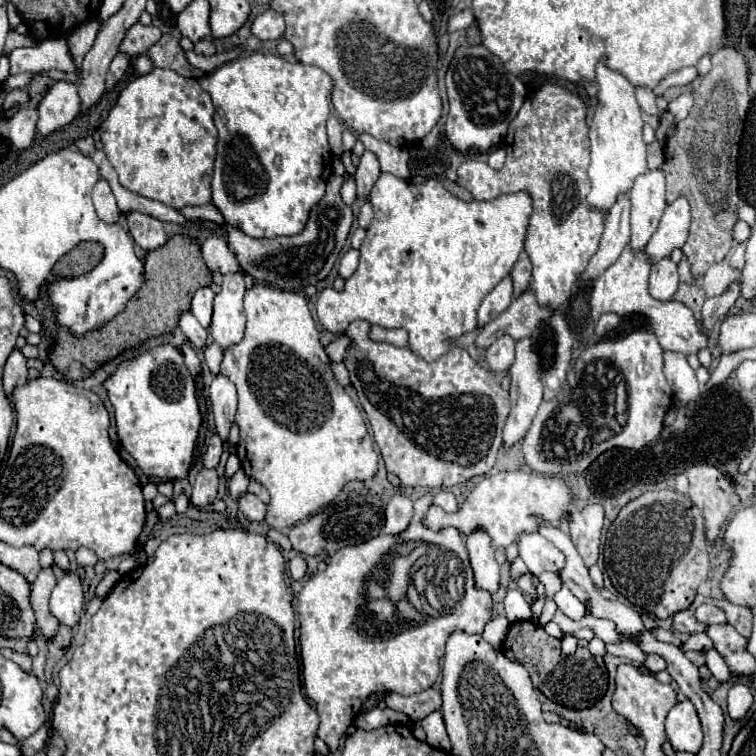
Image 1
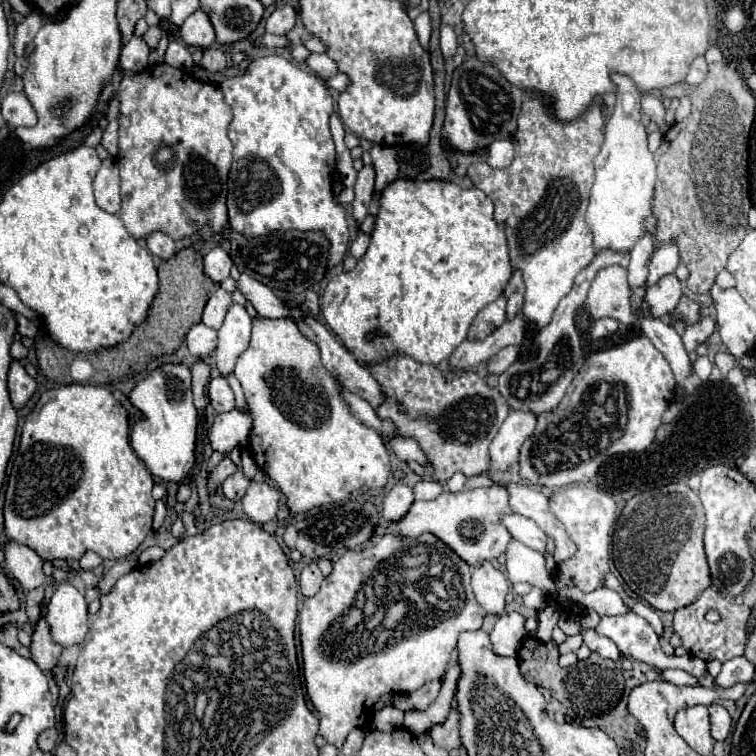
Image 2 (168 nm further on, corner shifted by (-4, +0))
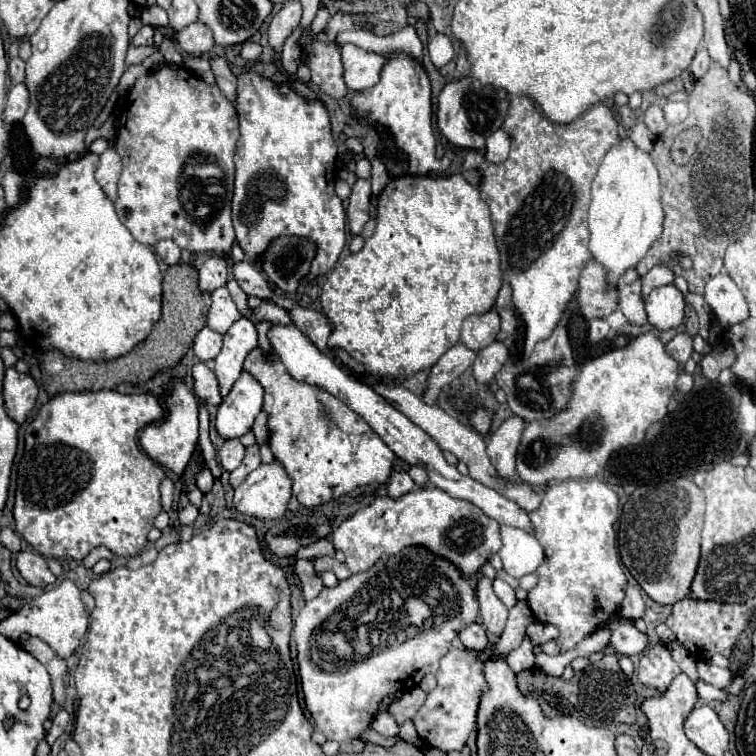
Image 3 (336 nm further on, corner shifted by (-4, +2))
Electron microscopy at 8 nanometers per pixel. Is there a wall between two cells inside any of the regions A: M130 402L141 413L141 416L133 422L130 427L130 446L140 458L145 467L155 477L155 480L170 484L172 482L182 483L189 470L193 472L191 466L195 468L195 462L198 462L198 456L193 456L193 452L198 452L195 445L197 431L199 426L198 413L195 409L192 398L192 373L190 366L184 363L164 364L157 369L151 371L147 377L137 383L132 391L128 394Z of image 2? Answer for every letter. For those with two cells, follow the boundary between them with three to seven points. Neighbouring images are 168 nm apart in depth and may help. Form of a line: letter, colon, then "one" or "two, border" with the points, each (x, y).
A: one

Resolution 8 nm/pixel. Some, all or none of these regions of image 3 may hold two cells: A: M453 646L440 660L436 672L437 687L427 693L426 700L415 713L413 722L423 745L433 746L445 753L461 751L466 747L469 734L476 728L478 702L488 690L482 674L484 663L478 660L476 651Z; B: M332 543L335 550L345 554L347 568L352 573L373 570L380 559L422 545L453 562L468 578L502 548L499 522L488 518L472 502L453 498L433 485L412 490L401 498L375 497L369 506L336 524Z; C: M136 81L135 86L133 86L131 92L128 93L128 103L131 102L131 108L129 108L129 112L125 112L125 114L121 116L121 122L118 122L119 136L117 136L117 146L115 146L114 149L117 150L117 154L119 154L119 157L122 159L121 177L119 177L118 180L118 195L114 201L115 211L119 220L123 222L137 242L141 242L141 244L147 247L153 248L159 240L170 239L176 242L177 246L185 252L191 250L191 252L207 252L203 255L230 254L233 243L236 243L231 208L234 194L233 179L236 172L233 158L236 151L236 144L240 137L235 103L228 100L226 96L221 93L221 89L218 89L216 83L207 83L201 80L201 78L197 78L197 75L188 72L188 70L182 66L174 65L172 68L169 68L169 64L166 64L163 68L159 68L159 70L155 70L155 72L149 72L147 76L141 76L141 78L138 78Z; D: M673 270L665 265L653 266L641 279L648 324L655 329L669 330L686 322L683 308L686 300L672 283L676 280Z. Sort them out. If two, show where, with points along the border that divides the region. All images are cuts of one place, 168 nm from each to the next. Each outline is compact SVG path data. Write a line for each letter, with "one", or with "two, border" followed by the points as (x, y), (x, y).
A: one
B: one
C: one
D: two, border (671, 284), (666, 283), (655, 287), (646, 296), (646, 299)

